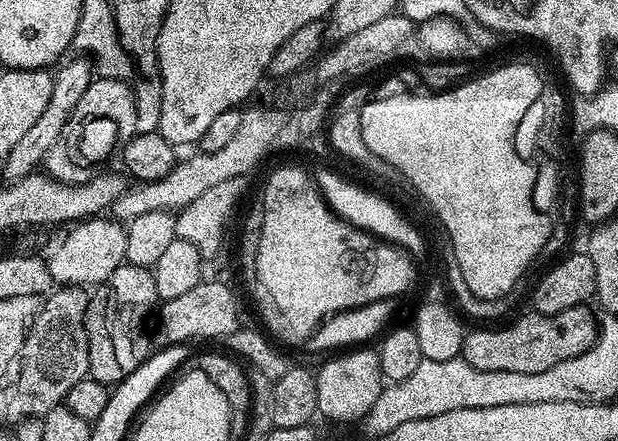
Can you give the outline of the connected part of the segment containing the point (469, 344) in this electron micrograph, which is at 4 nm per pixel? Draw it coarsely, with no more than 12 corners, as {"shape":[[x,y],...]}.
{"shape":[[589,306],[467,330],[460,358],[544,373],[598,340]]}

